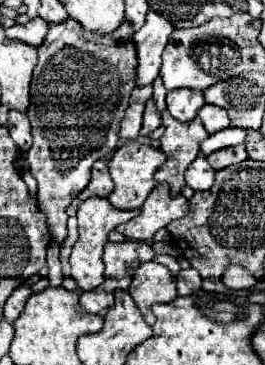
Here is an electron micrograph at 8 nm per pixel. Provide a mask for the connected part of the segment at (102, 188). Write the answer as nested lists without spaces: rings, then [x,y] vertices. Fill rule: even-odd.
[[[102,160],[94,162],[90,184],[88,184],[88,186],[76,196],[76,200],[66,208],[68,216],[76,216],[76,208],[78,208],[86,198],[90,198],[90,196],[108,196],[108,194],[112,192],[112,188],[114,188],[114,182],[112,182],[112,178],[110,178],[108,166],[106,166]]]

